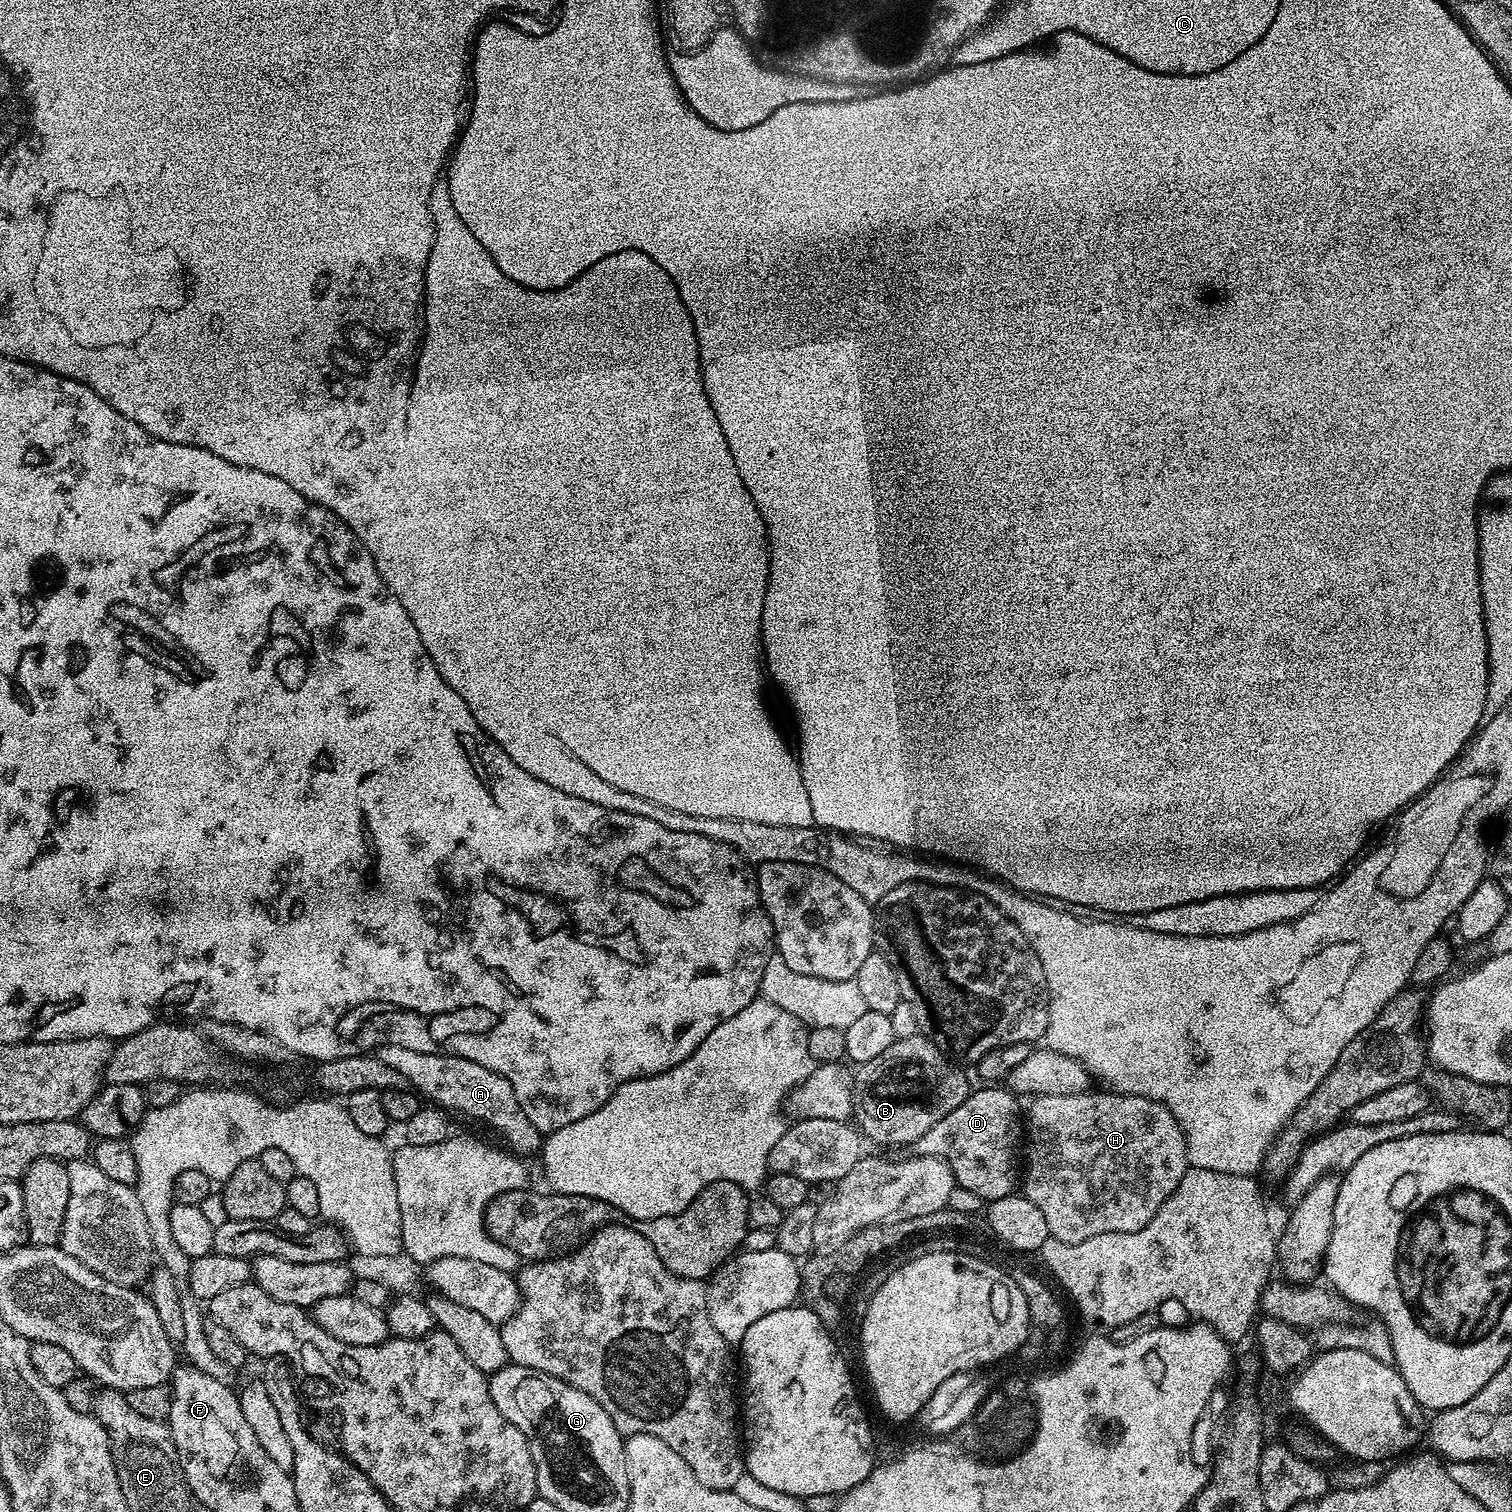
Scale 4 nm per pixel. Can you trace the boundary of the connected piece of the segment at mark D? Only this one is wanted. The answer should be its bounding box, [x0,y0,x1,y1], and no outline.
[912,1086,1022,1202]

